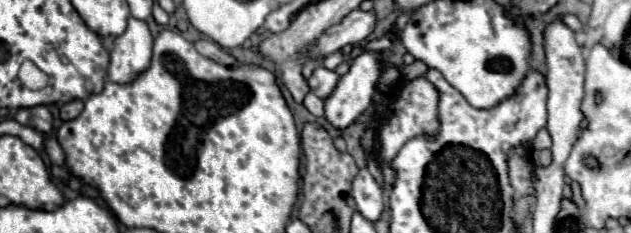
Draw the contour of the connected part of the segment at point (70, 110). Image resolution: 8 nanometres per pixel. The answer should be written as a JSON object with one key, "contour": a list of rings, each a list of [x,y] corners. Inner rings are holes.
{"contour":[[[73,99],[73,101],[69,101],[69,103],[65,103],[65,105],[61,107],[61,119],[63,119],[63,121],[75,119],[81,111],[83,111],[83,101],[81,101],[81,99]]]}

